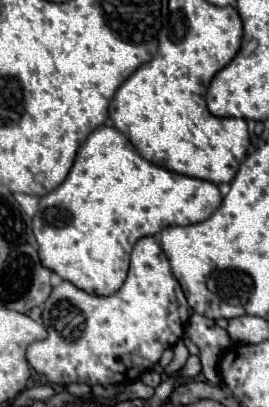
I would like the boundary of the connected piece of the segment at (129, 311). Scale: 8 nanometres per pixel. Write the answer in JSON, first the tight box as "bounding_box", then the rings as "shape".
{"bounding_box":[26,238,190,386],"shape":[[[140,238],[134,244],[134,250],[130,254],[128,278],[122,284],[122,288],[116,294],[110,296],[94,296],[80,288],[76,288],[72,282],[60,282],[56,288],[52,288],[48,300],[42,308],[42,322],[48,330],[46,340],[32,342],[26,350],[28,364],[42,376],[48,378],[50,384],[72,384],[72,382],[84,382],[88,386],[94,384],[126,384],[132,380],[138,380],[146,370],[154,368],[166,348],[172,348],[184,334],[190,318],[190,308],[184,298],[182,288],[178,286],[178,280],[174,278],[170,270],[170,262],[160,248],[160,244],[152,238]]]}

